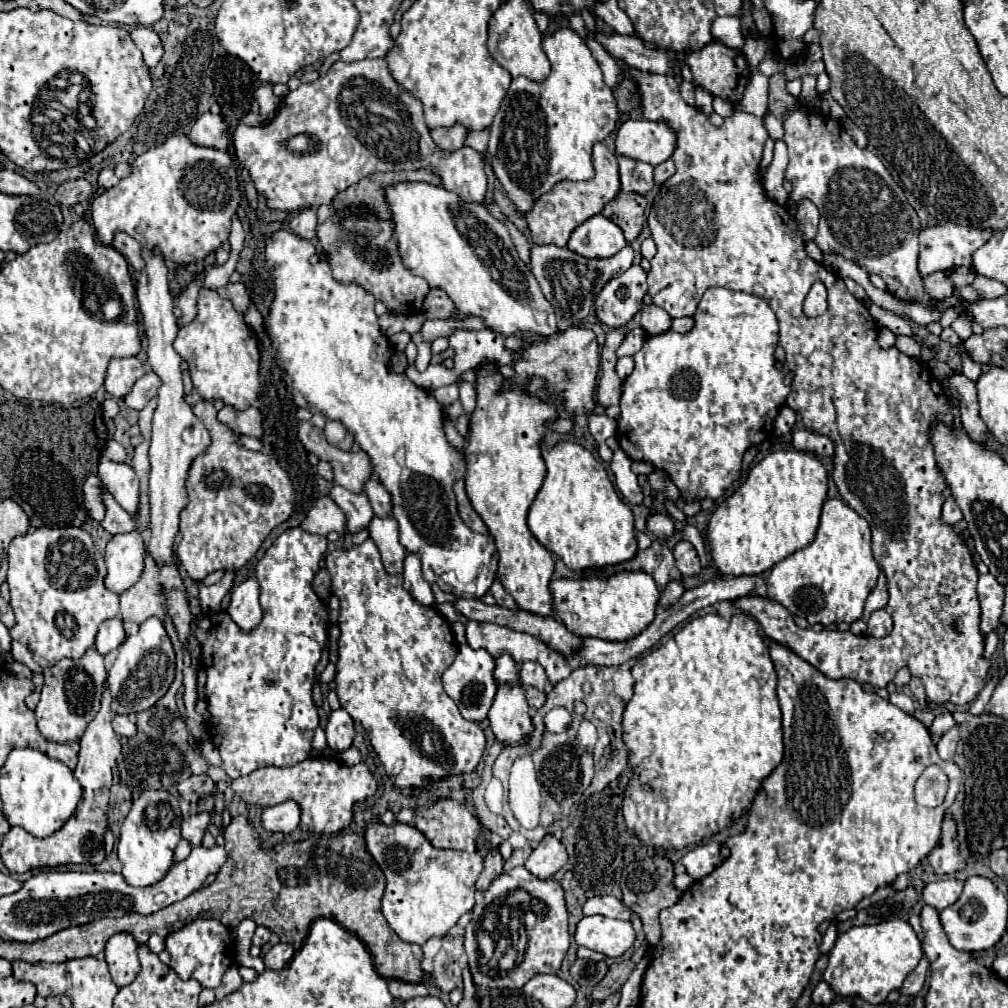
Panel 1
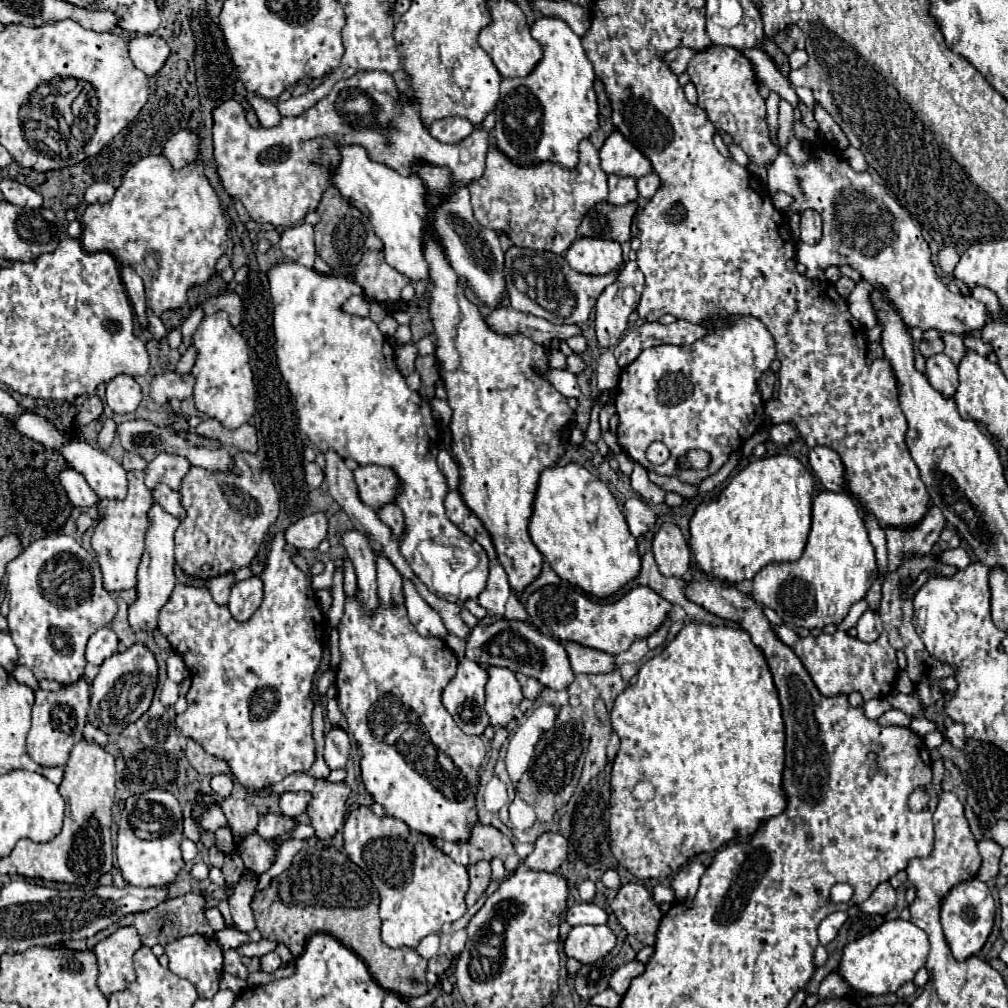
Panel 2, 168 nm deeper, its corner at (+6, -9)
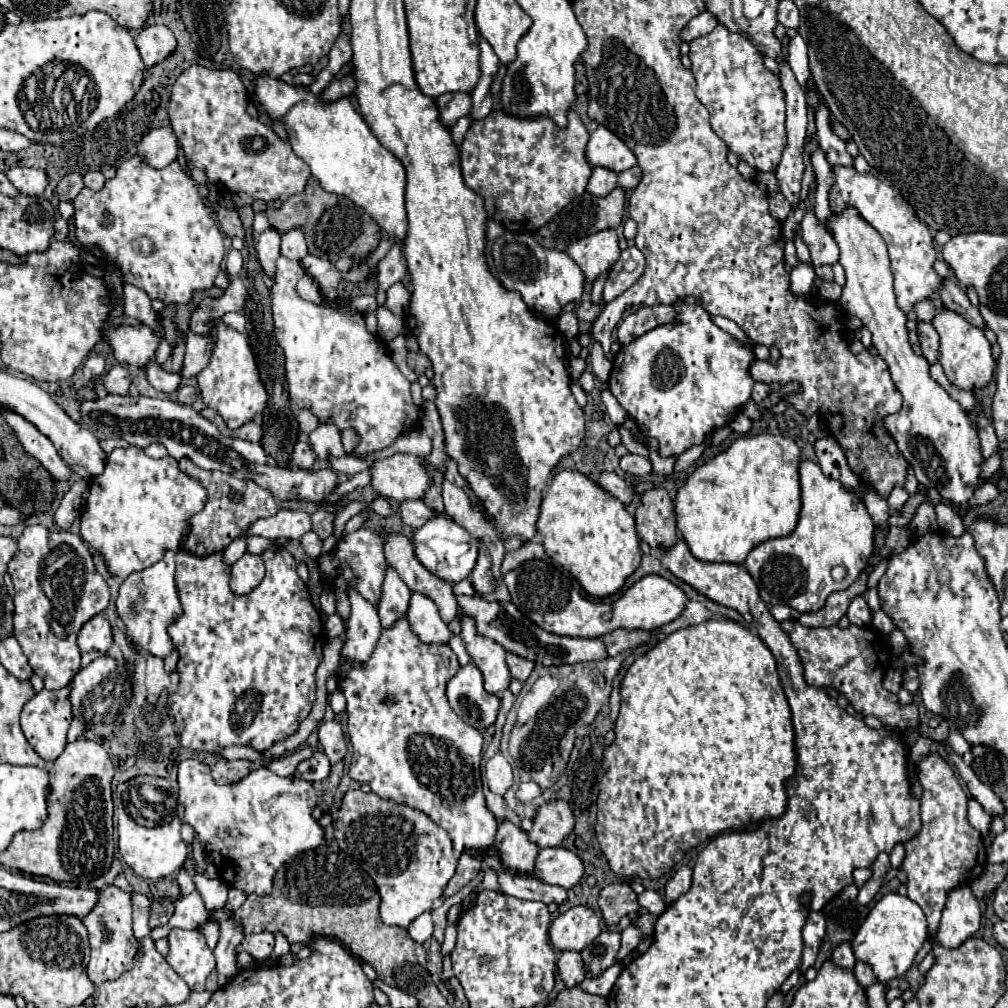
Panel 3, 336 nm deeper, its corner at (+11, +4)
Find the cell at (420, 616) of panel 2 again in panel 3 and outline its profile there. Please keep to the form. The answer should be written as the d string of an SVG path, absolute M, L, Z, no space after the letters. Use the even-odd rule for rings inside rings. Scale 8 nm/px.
M412 594L408 622L412 632L426 644L448 644L448 640L452 638L452 632L448 630L448 624L442 622L438 608L424 594Z

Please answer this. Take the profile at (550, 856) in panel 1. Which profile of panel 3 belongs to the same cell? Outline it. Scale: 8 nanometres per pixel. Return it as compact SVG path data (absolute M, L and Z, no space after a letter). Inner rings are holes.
M550 800L540 806L534 816L534 826L528 832L530 840L540 848L560 846L560 842L572 832L574 814L566 800Z

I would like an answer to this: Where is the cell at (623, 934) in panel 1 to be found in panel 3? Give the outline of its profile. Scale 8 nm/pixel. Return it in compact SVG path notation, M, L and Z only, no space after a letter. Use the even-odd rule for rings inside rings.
M574 906L550 926L550 940L558 950L584 950L600 934L600 916L586 906Z

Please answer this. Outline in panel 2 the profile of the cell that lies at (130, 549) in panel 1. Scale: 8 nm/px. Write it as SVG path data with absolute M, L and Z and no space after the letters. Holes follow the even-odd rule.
M129 471L129 493L123 501L111 501L111 499L103 499L99 503L99 513L103 515L103 519L99 521L91 545L93 551L97 555L101 573L103 573L103 587L113 593L113 591L125 591L125 589L133 589L137 585L137 565L141 561L143 555L143 539L145 539L145 531L149 527L149 519L147 519L147 511L153 503L159 503L167 513L183 519L185 517L185 509L181 505L181 497L179 493L171 491L167 485L159 485L153 493L145 487L143 471Z

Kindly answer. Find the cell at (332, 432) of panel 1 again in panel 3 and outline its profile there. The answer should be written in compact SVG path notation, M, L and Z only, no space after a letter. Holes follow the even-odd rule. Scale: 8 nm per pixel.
M402 534L384 536L384 550L388 564L400 574L400 578L408 584L412 592L420 592L428 596L440 612L440 618L450 624L458 614L458 604L452 592L452 586L438 576L430 574L416 558L414 548L408 538Z

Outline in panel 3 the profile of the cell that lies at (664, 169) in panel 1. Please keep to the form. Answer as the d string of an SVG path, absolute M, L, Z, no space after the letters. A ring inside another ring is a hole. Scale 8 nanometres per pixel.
M634 166L634 168L628 168L624 172L618 174L618 186L624 188L624 190L632 190L636 188L640 182L640 168Z

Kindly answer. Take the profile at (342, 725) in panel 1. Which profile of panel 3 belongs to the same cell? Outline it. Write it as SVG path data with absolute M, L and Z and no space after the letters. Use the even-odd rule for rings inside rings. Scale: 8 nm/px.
M332 720L332 722L322 722L318 728L318 740L320 740L320 748L326 752L326 756L330 758L332 764L340 762L346 754L346 738L342 732L342 726Z

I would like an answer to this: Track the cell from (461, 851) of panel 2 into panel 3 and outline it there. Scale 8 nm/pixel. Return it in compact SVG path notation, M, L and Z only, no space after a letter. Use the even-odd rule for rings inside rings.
M504 820L498 826L496 834L496 848L500 850L500 858L506 866L522 872L532 872L538 858L538 846L530 842L528 834L514 826L512 822Z

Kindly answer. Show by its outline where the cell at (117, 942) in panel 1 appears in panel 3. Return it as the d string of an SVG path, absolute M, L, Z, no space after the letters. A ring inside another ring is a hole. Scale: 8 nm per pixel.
M118 886L102 888L94 910L90 910L90 914L82 918L82 922L88 930L90 948L92 948L86 972L88 972L88 978L94 982L94 986L98 988L102 982L116 980L124 972L128 972L134 962L136 948L138 948L138 942L132 934L132 896L130 892Z

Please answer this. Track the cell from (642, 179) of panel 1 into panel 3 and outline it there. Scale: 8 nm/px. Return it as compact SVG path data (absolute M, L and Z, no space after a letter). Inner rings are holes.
M598 166L598 168L592 170L586 192L594 194L594 196L606 196L606 194L610 194L610 190L616 188L616 178L618 176L612 170L606 170L606 168Z

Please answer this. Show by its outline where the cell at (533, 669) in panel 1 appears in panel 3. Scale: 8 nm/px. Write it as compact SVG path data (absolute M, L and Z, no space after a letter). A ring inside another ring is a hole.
M506 654L506 662L508 662L508 668L512 672L514 678L518 678L520 682L526 682L526 678L530 676L532 668L534 668L534 662L530 662L528 658L522 658L522 656L516 656L516 654Z

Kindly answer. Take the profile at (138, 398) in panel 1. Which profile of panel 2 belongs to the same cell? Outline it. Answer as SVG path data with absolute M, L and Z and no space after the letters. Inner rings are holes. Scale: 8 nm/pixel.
M163 373L163 375L155 375L149 383L149 397L155 403L165 403L169 399L187 399L193 395L193 385L195 379L191 375L179 377L177 373Z

